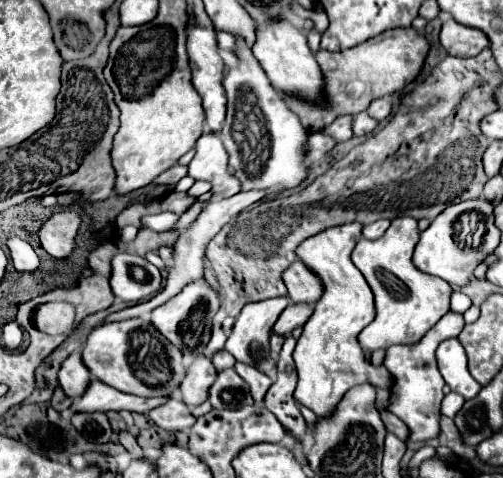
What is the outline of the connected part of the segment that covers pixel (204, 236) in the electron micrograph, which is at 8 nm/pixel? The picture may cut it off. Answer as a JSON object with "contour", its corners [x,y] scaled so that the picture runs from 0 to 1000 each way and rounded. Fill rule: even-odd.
{"contour":[[[475,400],[471,408],[459,408],[459,412],[423,412],[408,433],[404,441],[396,446],[396,454],[380,467],[380,475],[372,475],[372,483],[356,496],[356,504],[348,508],[348,533],[344,533],[344,554],[336,559],[332,567],[332,588],[328,588],[328,600],[308,617],[300,621],[296,630],[284,630],[284,634],[272,634],[264,642],[252,642],[252,646],[241,646],[233,655],[221,655],[217,663],[209,663],[209,676],[217,672],[245,672],[245,667],[264,667],[264,663],[284,663],[288,655],[300,655],[308,642],[324,638],[328,630],[336,630],[344,617],[352,617],[360,609],[364,596],[388,588],[388,584],[400,584],[404,575],[404,542],[408,542],[408,517],[412,508],[439,483],[443,471],[451,471],[459,458],[471,454],[471,446],[479,446],[483,437],[491,437],[495,429],[519,421],[527,412],[527,400]]]}

